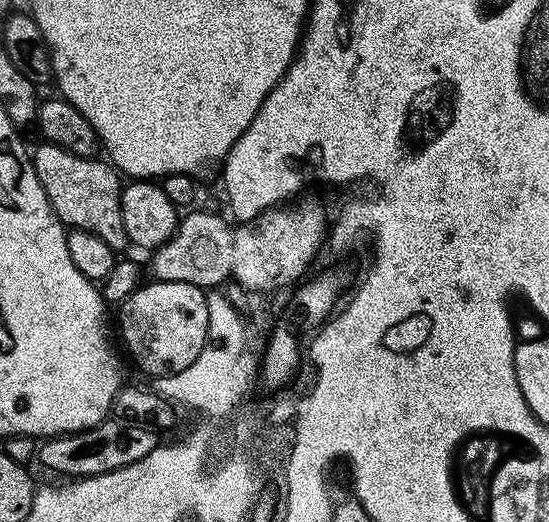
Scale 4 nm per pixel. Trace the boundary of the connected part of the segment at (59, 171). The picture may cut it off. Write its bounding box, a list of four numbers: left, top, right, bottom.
[31,141,130,252]

